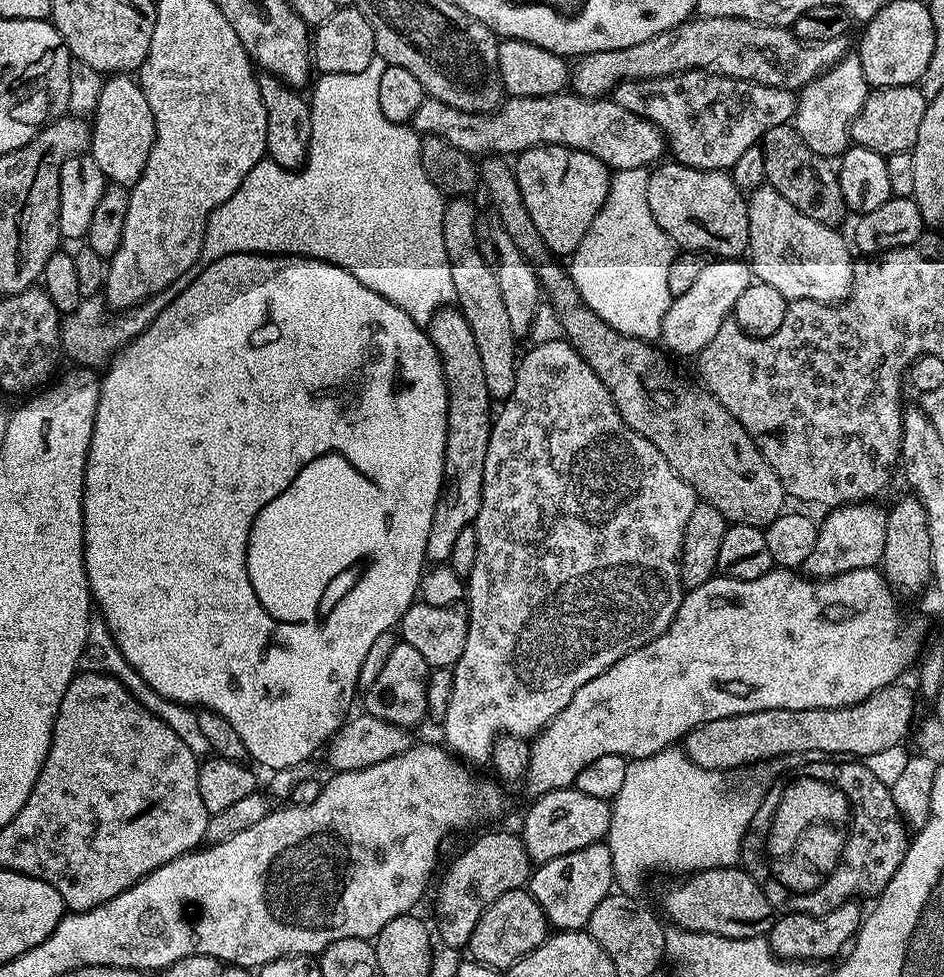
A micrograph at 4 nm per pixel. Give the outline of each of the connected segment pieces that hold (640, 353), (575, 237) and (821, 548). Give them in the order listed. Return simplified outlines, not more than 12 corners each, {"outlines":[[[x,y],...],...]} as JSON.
{"outlines":[[[535,269],[563,339],[622,422],[731,523],[763,529],[784,487],[748,431],[655,343]],[[543,144],[514,160],[549,253],[571,257],[606,202],[594,154]],[[842,504],[818,524],[803,575],[877,567],[887,511]]]}

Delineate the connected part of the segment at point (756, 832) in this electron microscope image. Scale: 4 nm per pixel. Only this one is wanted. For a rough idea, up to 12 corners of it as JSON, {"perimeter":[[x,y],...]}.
{"perimeter":[[820,758],[765,791],[740,864],[773,909],[879,897],[891,787]]}

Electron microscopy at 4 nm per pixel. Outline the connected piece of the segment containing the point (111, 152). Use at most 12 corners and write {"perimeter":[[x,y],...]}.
{"perimeter":[[128,74],[105,79],[88,154],[109,183],[138,182],[154,114]]}

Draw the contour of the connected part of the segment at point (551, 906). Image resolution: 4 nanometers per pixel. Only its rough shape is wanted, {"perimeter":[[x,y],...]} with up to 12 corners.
{"perimeter":[[607,843],[539,865],[527,891],[556,930],[580,930],[613,891]]}

